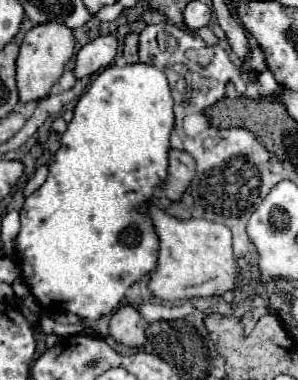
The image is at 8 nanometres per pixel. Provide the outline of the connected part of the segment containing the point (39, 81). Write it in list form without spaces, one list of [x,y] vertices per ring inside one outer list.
[[[46,22],[36,24],[22,40],[20,56],[16,60],[16,80],[18,80],[18,92],[20,102],[32,102],[46,98],[50,88],[58,82],[58,78],[64,72],[64,64],[74,54],[74,34],[68,26],[58,22]]]

